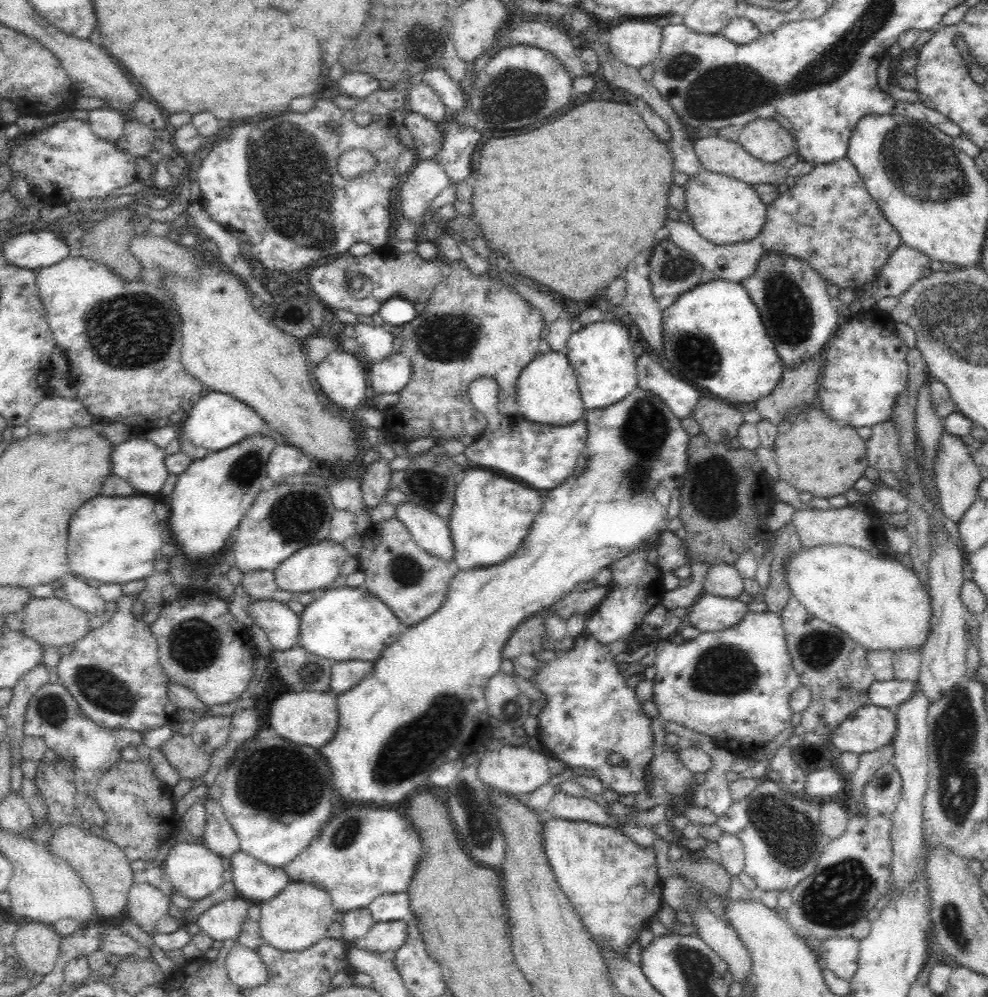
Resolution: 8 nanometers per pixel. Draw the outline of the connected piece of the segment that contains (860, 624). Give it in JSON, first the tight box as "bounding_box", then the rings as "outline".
{"bounding_box":[784,544,932,650],"outline":[[[822,544],[784,558],[784,577],[792,597],[815,618],[823,620],[845,632],[852,640],[863,644],[868,650],[900,650],[922,646],[930,632],[932,617],[931,597],[922,587],[913,569],[905,568],[900,561],[878,558],[864,550],[842,545]]]}

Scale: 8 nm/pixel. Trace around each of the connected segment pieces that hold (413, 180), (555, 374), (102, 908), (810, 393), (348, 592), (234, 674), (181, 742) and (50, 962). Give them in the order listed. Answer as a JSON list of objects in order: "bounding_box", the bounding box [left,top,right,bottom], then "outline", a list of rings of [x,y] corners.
[{"bounding_box":[401,159,451,226],"outline":[[[419,159],[407,173],[401,189],[404,220],[421,226],[424,213],[431,210],[433,200],[451,184],[446,171],[434,159]]]},{"bounding_box":[517,351,587,427],"outline":[[[565,351],[539,353],[522,369],[517,382],[517,403],[517,416],[538,424],[565,427],[584,419],[587,408]]]},{"bounding_box":[43,824,137,918],"outline":[[[60,824],[58,828],[51,828],[49,840],[43,846],[52,854],[63,858],[82,877],[92,893],[97,917],[110,918],[124,912],[137,866],[128,861],[118,845],[102,839],[99,831]]]},{"bounding_box":[755,354,823,425],"outline":[[[822,354],[800,360],[794,366],[784,365],[780,382],[770,394],[755,402],[761,418],[778,425],[790,408],[817,403],[823,364]]]},{"bounding_box":[296,586,407,662],"outline":[[[340,586],[336,588],[326,588],[314,598],[305,610],[299,614],[298,640],[296,646],[300,646],[310,653],[316,653],[322,658],[330,659],[334,662],[346,661],[370,661],[378,660],[384,649],[398,640],[398,637],[407,629],[406,625],[396,618],[390,608],[382,600],[372,595],[364,587],[348,588]]]},{"bounding_box":[150,594,256,706],"outline":[[[192,594],[182,600],[164,605],[158,618],[150,624],[150,633],[158,643],[158,665],[171,682],[192,690],[200,701],[208,706],[226,704],[244,695],[248,682],[252,680],[252,655],[256,651],[248,635],[248,628],[238,623],[229,612],[229,606],[218,597]]]},{"bounding_box":[157,733,211,779],"outline":[[[172,733],[157,749],[164,755],[168,763],[180,775],[180,779],[201,778],[208,772],[211,756],[201,752],[190,735]]]},{"bounding_box":[13,922,61,974],"outline":[[[28,922],[19,926],[13,942],[17,956],[26,964],[31,974],[49,974],[55,966],[61,937],[51,925]]]}]

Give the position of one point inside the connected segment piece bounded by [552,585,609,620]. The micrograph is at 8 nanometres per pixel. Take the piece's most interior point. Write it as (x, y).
(578, 602)

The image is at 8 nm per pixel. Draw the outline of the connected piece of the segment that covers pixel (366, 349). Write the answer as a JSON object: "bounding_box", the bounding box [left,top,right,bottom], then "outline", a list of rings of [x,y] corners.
{"bounding_box":[350,321,393,362],"outline":[[[358,321],[350,324],[355,332],[355,340],[369,362],[380,362],[392,354],[393,336],[390,332],[373,323]]]}

